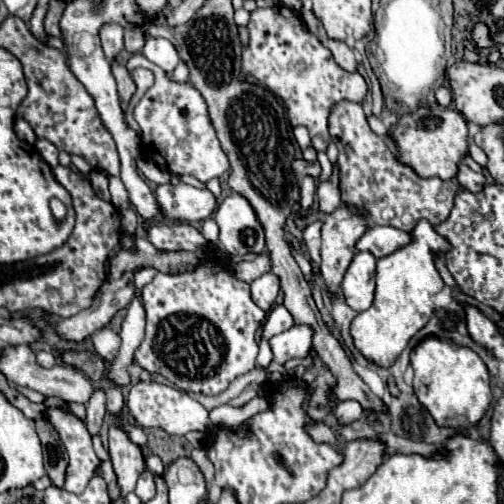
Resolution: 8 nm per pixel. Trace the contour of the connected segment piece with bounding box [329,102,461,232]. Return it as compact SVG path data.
M339 102L329 116L329 134L339 148L341 202L357 206L369 218L371 226L387 224L411 232L421 218L427 218L437 226L437 222L441 224L449 216L453 198L461 190L459 182L455 178L423 180L409 166L399 164L395 160L395 150L369 128L361 104Z

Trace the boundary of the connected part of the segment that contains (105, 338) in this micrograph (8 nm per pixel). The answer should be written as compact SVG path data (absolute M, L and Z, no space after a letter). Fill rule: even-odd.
M103 328L103 330L95 332L93 344L95 344L95 350L97 350L105 360L113 360L113 358L117 356L117 352L119 352L121 338L119 338L119 334L111 332L109 328Z

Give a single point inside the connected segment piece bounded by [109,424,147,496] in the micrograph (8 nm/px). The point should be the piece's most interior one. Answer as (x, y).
(127, 459)

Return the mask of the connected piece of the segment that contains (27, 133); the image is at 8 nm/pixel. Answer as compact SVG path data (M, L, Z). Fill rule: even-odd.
M17 118L17 120L15 120L15 134L17 134L21 140L25 140L26 143L31 145L34 145L37 141L37 137L29 122L25 122L23 118Z

